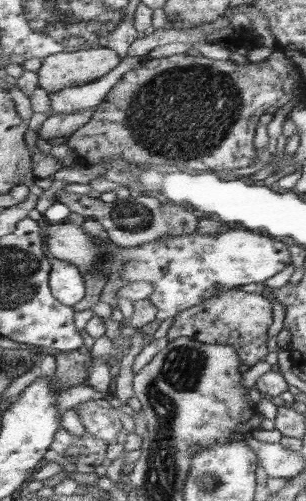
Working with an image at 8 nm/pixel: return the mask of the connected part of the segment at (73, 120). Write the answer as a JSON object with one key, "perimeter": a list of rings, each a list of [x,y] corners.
{"perimeter":[[[82,108],[74,114],[52,114],[41,124],[37,130],[40,137],[50,140],[52,137],[66,137],[76,132],[80,127],[88,124],[96,109],[86,110]]]}

